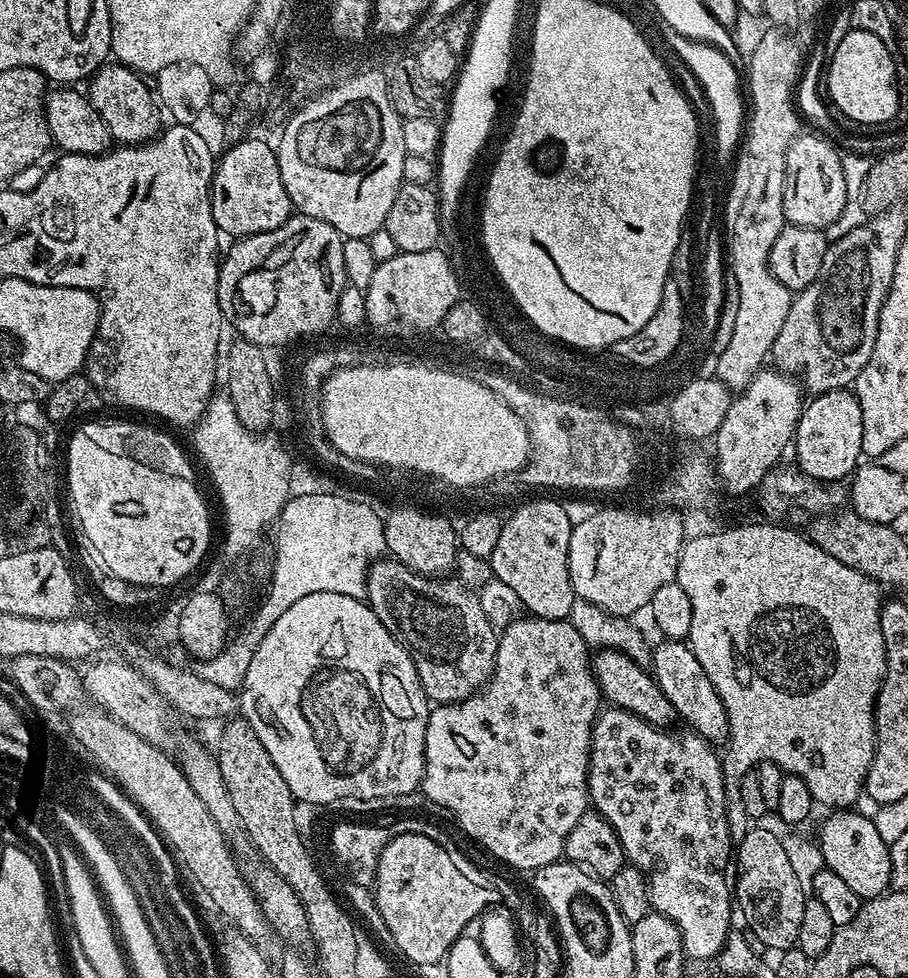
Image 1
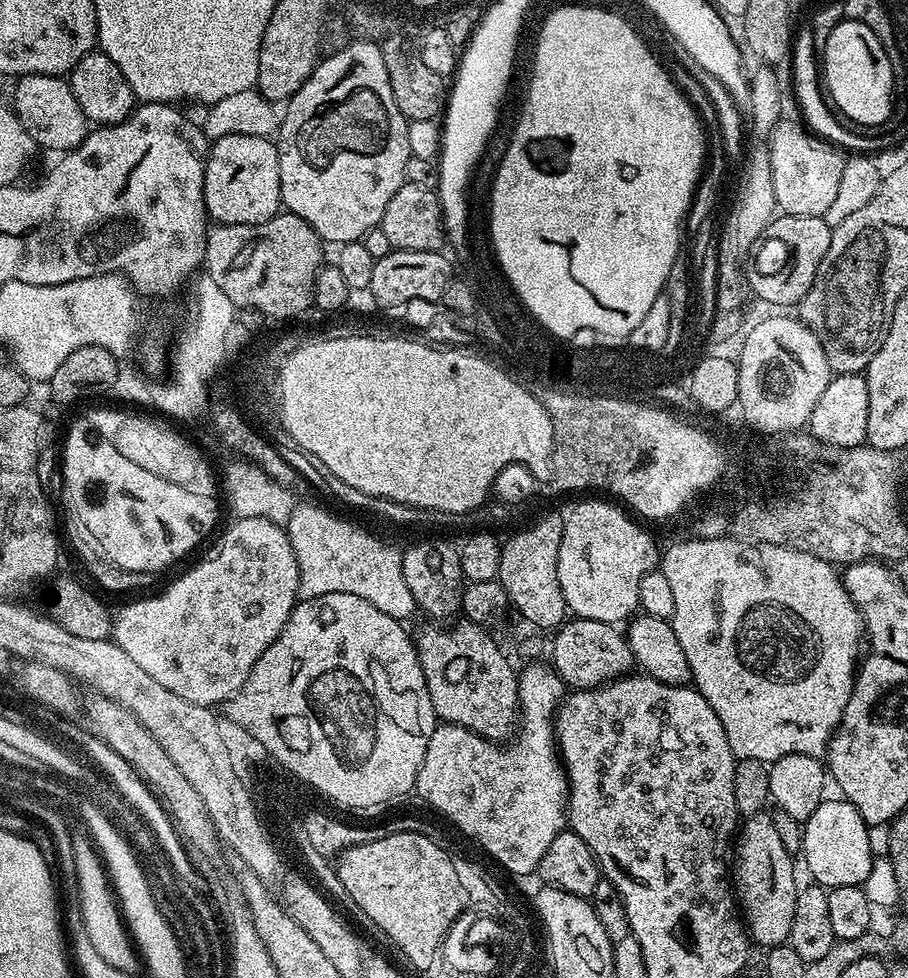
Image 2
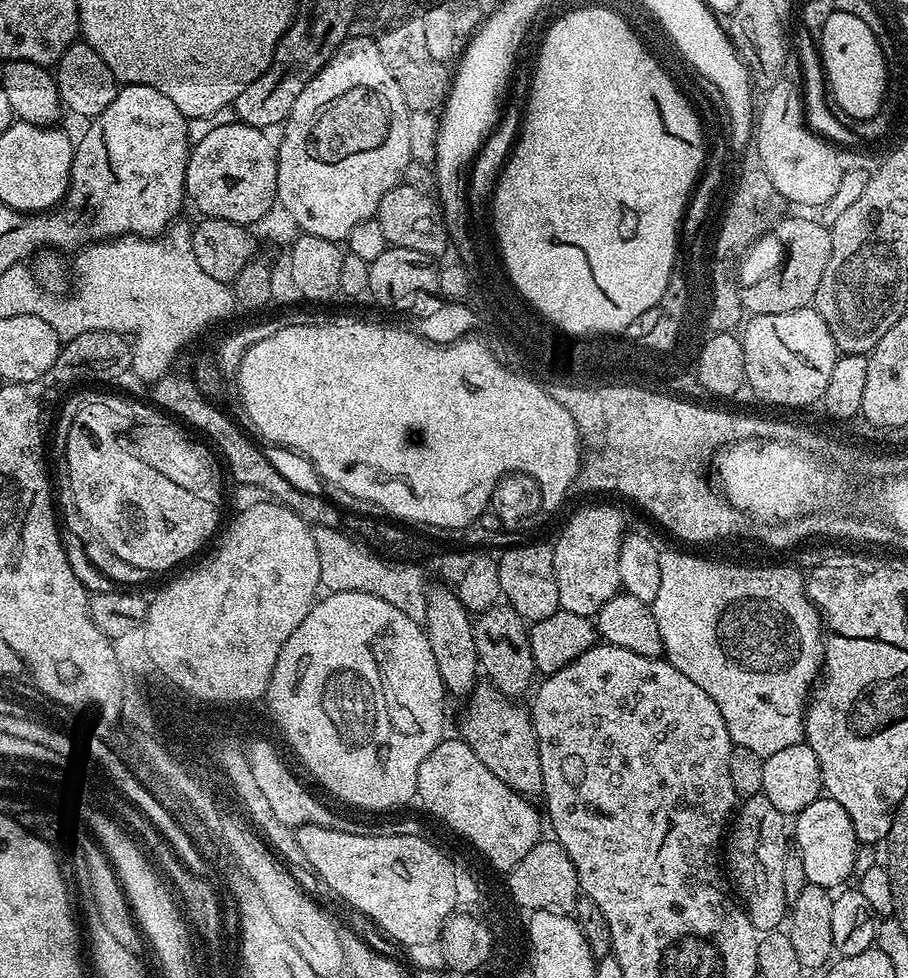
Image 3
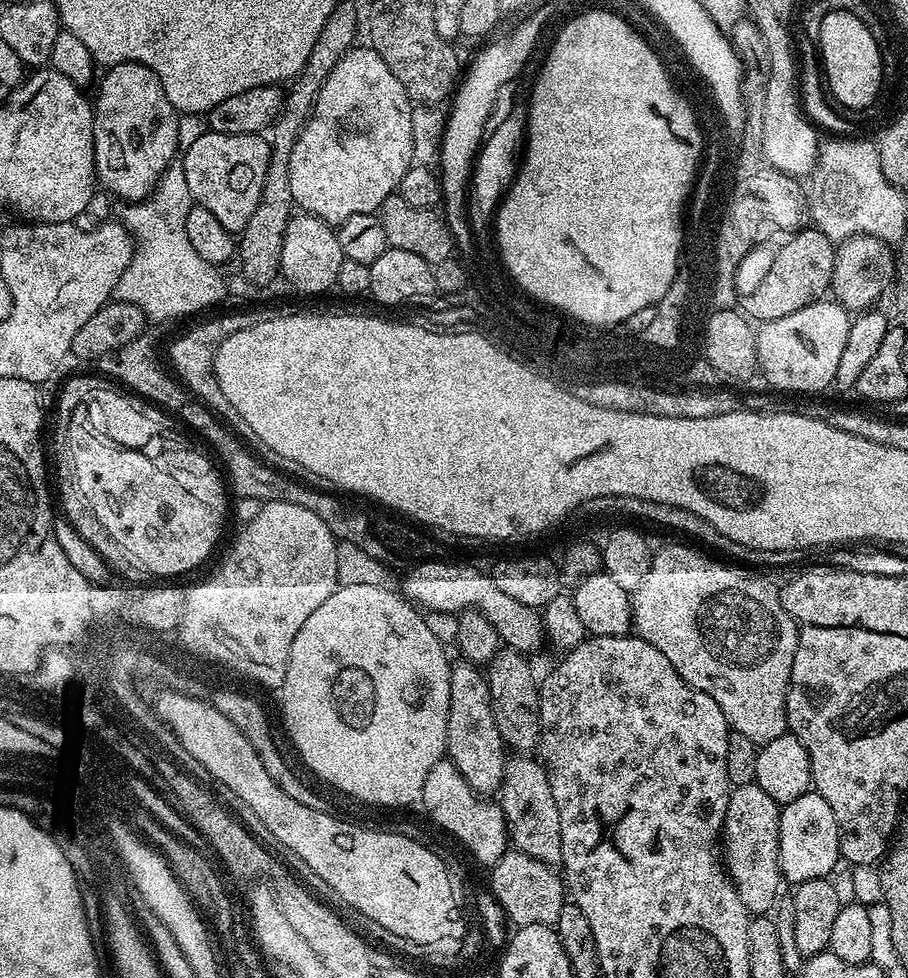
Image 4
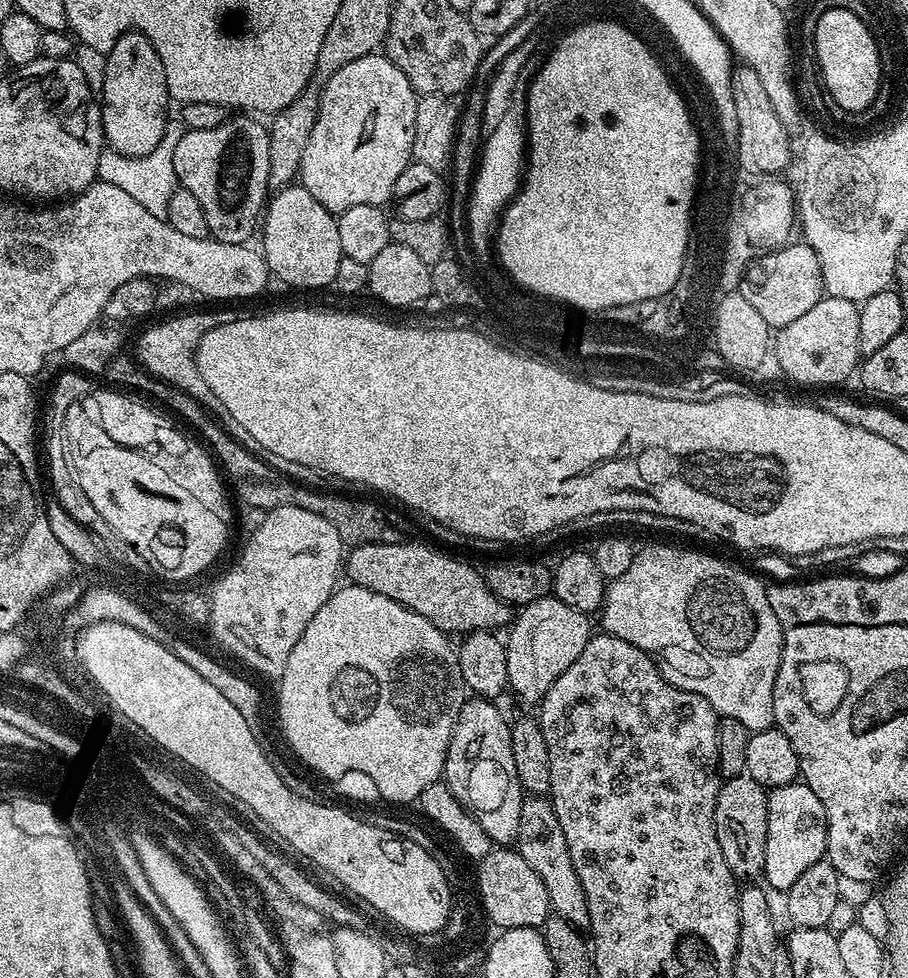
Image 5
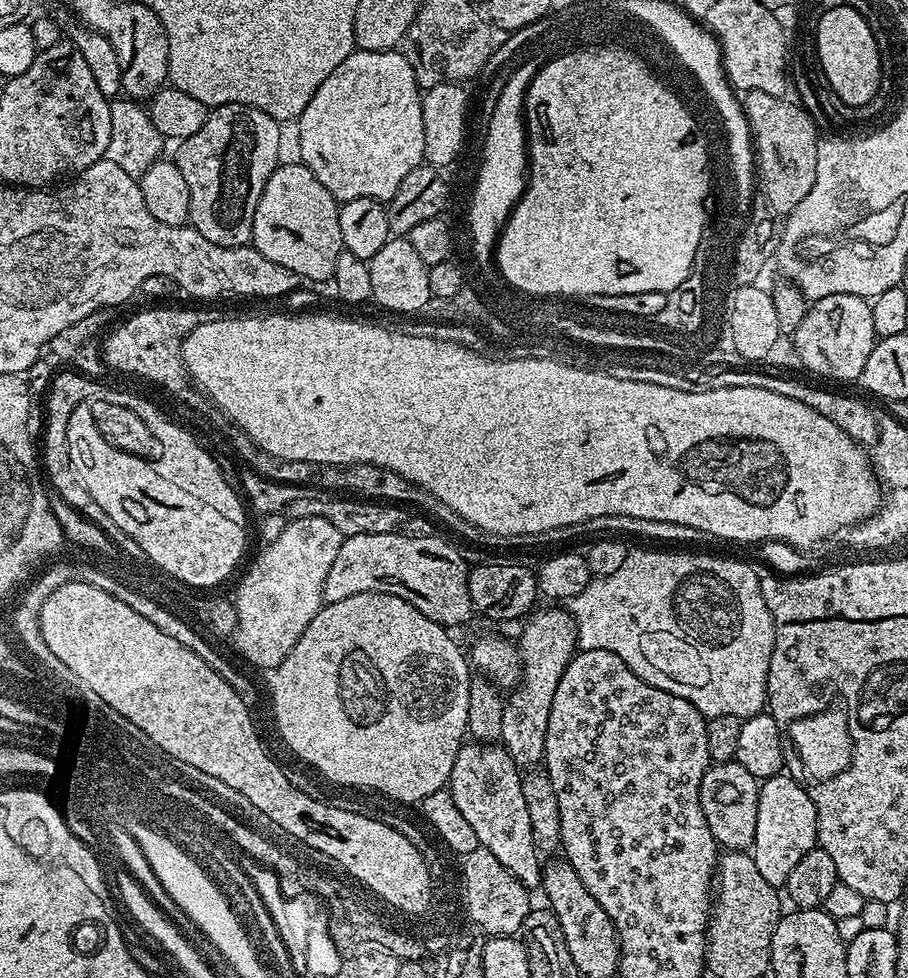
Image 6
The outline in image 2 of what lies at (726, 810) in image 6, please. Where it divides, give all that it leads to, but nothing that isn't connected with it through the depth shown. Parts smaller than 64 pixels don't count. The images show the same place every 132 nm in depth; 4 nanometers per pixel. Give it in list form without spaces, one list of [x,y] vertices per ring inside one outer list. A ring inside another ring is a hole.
[[[767,811],[749,816],[739,825],[734,856],[735,852],[734,892],[742,909],[749,937],[765,950],[774,948],[777,944],[787,944],[790,925],[794,923],[794,902],[797,894],[794,856],[783,846],[781,836]]]

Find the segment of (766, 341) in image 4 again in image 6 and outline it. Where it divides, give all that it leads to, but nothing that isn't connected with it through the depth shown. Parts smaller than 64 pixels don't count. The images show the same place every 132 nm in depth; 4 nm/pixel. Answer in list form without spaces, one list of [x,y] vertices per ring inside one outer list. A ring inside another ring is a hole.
[[[830,294],[815,301],[790,336],[796,356],[806,371],[828,380],[853,382],[859,381],[866,358],[870,358],[870,350],[874,350],[877,339],[871,303],[854,294]]]

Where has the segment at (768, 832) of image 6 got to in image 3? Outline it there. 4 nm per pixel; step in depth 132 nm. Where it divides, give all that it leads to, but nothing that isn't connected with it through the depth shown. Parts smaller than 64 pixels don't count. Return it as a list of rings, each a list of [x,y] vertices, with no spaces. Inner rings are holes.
[[[821,798],[810,802],[806,810],[796,813],[794,817],[794,844],[798,847],[798,855],[802,858],[803,869],[809,884],[817,884],[829,890],[836,890],[843,880],[852,880],[854,860],[858,841],[854,834],[854,826],[850,823],[850,814],[838,806],[838,802]]]

